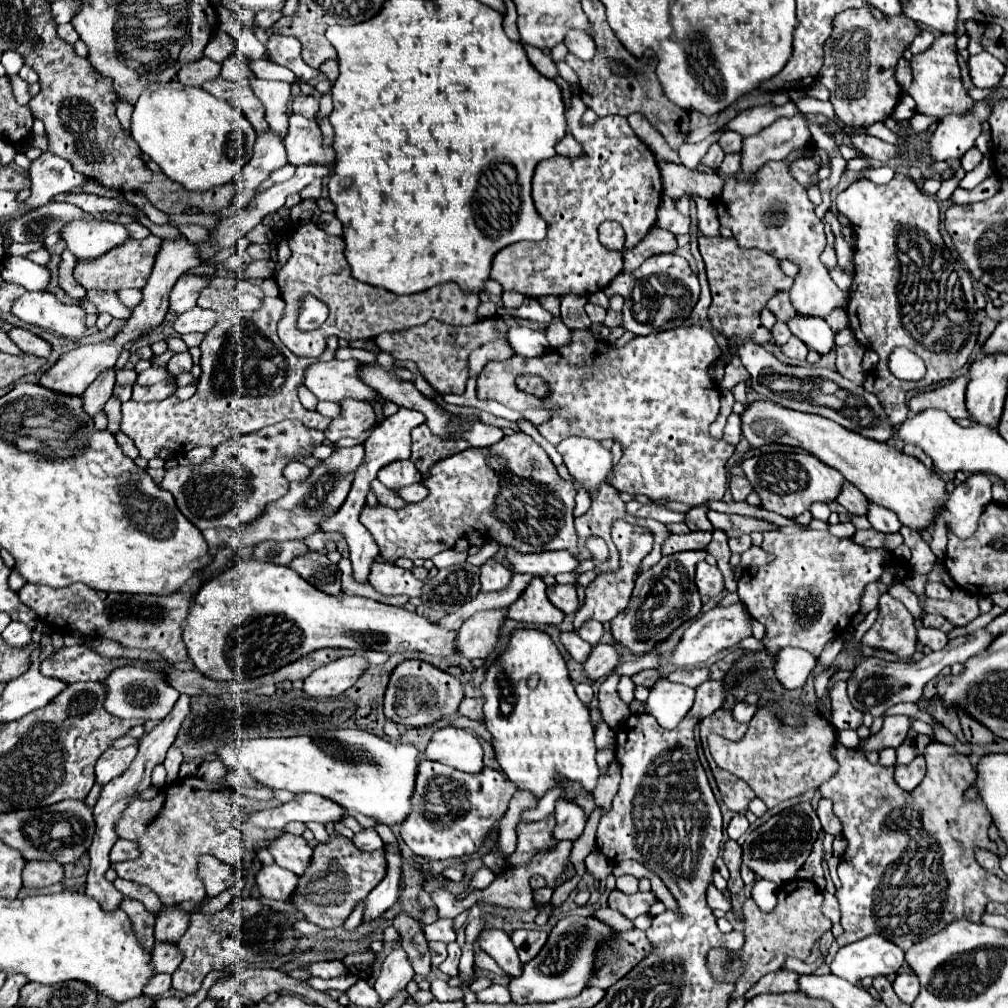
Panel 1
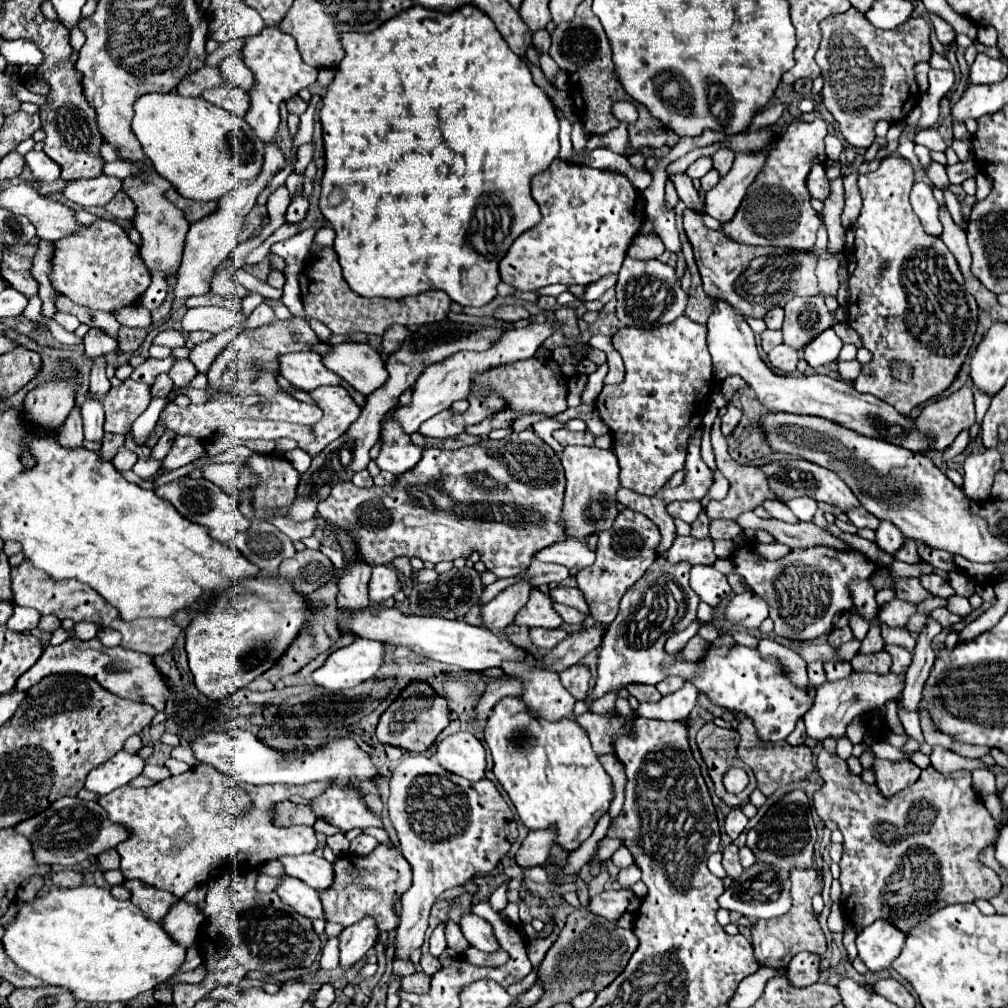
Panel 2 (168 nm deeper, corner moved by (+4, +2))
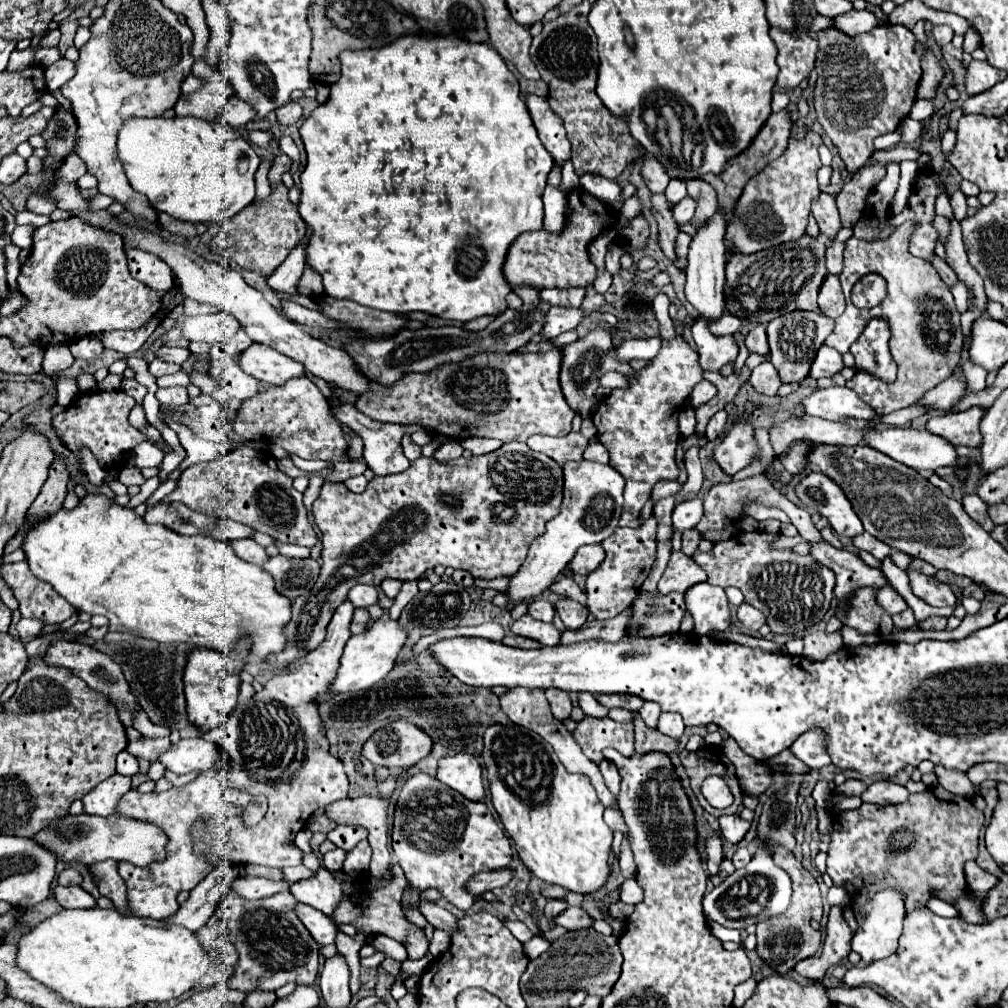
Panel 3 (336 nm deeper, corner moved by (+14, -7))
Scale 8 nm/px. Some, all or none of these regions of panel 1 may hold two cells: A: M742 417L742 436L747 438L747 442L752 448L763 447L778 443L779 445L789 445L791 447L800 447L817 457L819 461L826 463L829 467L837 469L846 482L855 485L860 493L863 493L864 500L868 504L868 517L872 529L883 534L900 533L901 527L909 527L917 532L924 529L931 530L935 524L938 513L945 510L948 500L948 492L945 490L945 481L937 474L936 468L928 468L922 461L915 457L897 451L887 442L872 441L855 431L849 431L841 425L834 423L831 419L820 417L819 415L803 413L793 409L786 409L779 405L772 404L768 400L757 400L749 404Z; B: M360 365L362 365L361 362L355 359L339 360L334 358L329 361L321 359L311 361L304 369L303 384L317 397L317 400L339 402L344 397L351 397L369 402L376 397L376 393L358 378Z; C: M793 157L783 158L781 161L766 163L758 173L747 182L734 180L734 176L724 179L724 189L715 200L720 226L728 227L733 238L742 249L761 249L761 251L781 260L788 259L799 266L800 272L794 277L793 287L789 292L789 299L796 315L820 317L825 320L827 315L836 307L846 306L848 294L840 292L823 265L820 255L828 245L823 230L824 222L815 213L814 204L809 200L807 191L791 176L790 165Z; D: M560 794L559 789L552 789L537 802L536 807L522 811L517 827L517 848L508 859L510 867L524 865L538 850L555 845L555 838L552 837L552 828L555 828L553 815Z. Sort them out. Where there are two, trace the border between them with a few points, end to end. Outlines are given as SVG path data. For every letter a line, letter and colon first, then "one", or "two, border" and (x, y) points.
A: two, border (869, 503), (889, 508), (898, 518), (901, 526)
B: one
C: one
D: two, border (552, 816), (549, 815), (535, 822), (520, 822)

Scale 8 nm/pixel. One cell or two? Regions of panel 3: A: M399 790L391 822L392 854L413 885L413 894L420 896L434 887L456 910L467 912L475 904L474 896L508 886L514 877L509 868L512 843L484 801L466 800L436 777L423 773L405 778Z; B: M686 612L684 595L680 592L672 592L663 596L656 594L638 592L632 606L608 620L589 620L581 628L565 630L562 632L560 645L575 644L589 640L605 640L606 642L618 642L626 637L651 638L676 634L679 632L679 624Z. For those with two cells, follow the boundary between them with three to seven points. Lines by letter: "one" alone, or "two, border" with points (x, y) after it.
A: two, border (508, 867), (481, 871), (473, 875), (463, 887), (473, 896)
B: two, border (630, 607), (631, 616), (627, 630), (628, 636)

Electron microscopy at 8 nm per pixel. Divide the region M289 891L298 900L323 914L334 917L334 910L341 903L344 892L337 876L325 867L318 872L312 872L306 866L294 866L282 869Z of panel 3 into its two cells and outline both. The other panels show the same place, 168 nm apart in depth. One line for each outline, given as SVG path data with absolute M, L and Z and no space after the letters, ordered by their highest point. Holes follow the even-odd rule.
M294 866L294 867L287 867L282 869L284 878L288 885L293 884L294 882L300 882L303 879L313 878L315 876L315 872L306 868L306 866Z
M325 867L320 868L313 878L290 884L291 894L298 903L306 904L323 914L334 917L334 910L341 903L344 892L337 876Z

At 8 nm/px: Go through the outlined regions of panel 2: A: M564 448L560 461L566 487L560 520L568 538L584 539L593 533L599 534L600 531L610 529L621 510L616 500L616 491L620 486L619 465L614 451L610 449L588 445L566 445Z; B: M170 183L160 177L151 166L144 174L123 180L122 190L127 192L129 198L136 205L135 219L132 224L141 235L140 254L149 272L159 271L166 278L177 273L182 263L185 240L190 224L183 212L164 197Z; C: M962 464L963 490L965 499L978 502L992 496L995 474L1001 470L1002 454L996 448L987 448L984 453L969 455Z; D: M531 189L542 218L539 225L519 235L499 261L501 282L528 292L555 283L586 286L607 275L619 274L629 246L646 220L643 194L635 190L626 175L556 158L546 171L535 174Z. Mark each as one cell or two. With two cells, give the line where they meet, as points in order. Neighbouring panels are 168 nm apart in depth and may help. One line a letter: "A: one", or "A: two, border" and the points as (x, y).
A: one
B: one
C: one
D: one

